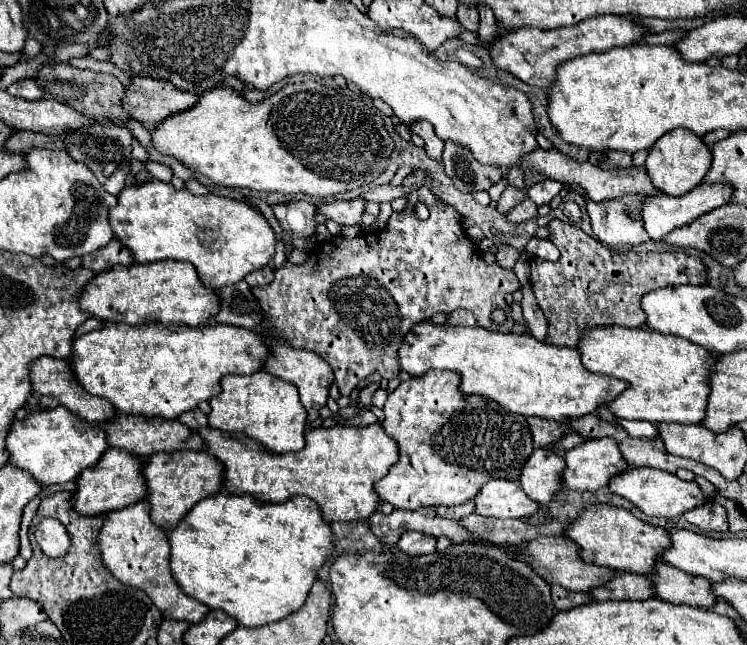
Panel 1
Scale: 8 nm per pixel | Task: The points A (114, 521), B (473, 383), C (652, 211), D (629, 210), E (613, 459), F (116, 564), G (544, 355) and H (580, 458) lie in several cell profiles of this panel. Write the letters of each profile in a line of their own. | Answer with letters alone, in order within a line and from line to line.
A F
B G
C
D
E H

